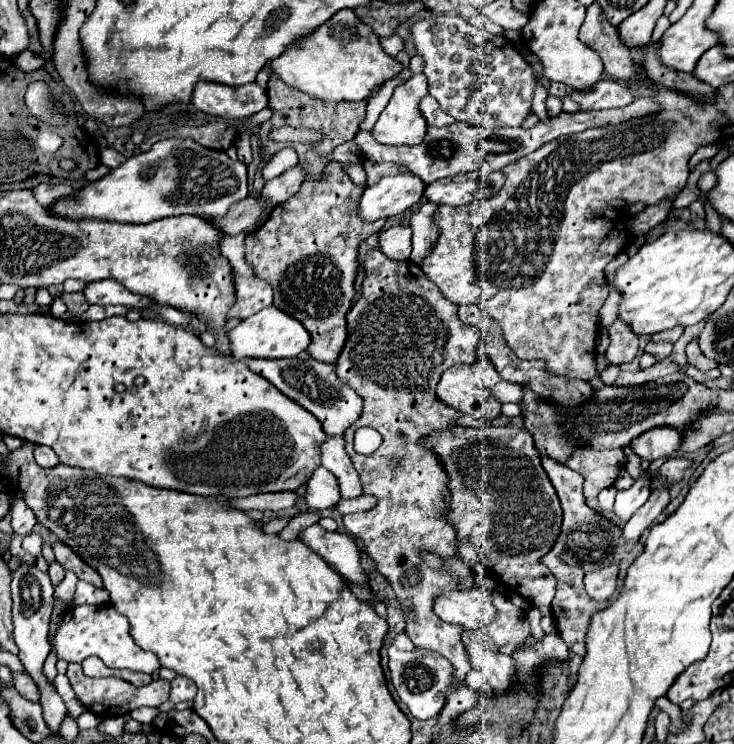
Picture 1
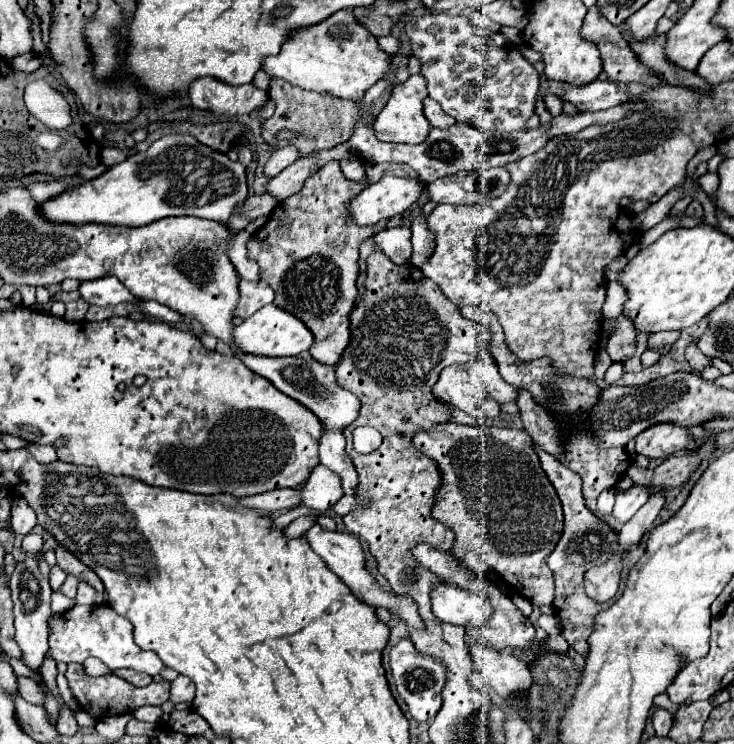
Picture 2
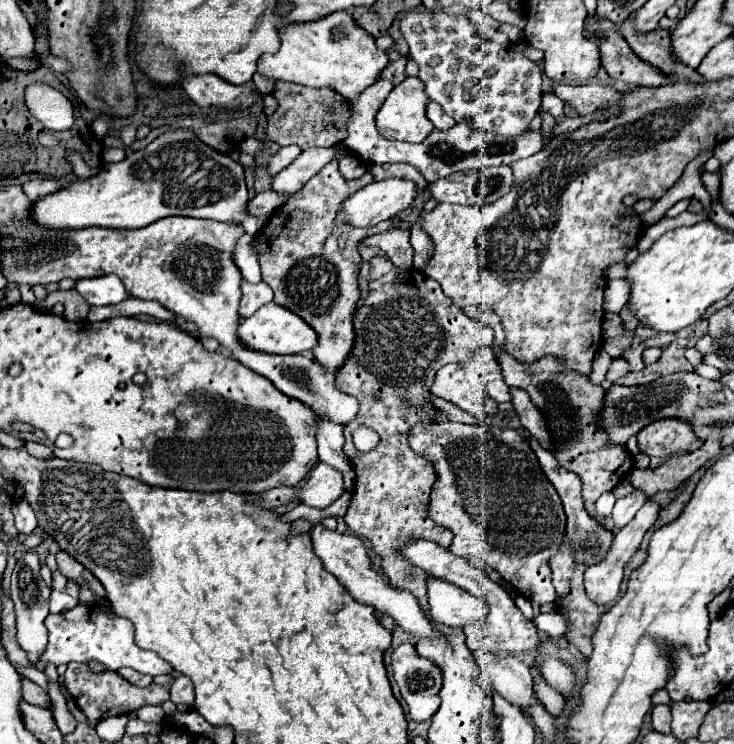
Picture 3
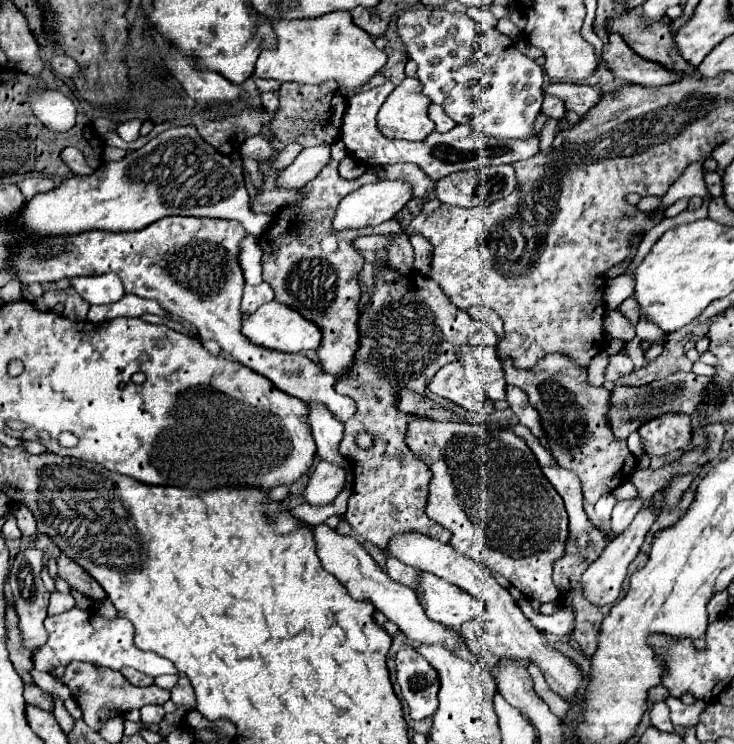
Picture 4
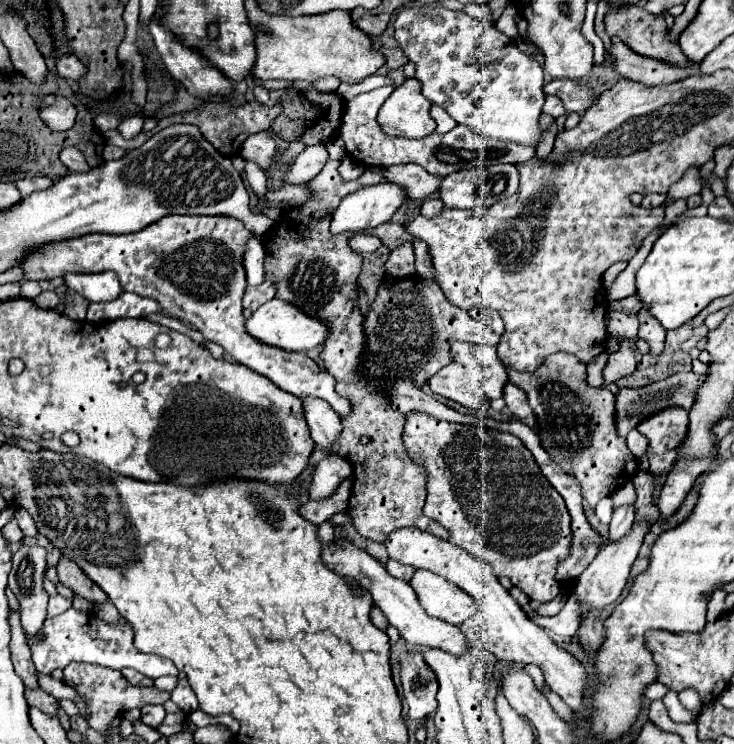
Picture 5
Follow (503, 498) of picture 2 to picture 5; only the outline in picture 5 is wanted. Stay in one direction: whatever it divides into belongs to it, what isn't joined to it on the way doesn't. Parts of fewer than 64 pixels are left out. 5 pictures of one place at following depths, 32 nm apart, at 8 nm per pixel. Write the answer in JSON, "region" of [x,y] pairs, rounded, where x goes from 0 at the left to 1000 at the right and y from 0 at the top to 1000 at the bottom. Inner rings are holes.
{"region":[[[578,554],[553,556],[548,591],[561,621],[572,624],[583,640],[578,691],[597,699],[613,715],[610,728],[665,755],[676,774],[689,774],[703,790],[719,798],[722,806],[738,812],[755,806],[763,796],[763,785],[757,785],[757,758],[774,747],[774,737],[779,734],[777,694],[760,661],[741,645],[741,640],[736,645],[736,629],[714,597],[698,583],[676,581],[662,573],[632,573],[594,565]]]}

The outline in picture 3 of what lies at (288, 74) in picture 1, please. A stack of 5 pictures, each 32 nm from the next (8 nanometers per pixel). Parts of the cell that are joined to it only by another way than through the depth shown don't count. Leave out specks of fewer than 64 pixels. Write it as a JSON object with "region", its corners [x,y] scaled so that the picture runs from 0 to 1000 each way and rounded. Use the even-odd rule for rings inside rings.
{"region":[[[471,13],[452,16],[431,30],[398,30],[381,35],[379,46],[381,65],[373,73],[354,75],[351,99],[414,116],[450,116],[471,134],[485,132],[496,118],[501,118],[529,86],[529,73],[512,65],[510,48],[490,38]]]}

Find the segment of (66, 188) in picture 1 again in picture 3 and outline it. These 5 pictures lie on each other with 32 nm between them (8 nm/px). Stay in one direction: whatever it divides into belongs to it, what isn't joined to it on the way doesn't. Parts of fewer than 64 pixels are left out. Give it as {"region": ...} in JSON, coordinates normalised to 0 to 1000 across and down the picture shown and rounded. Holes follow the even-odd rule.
{"region":[[[46,239],[46,242],[33,245],[30,247],[30,255],[33,255],[33,261],[41,269],[49,269],[49,266],[63,263],[68,258],[76,258],[82,250],[84,250],[84,245],[82,242],[74,242],[74,239]]]}

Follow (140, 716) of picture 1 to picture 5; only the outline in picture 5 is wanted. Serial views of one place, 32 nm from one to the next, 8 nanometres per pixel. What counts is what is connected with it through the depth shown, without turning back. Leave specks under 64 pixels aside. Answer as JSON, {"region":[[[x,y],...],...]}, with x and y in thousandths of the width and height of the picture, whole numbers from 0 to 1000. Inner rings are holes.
{"region":[[[213,946],[196,949],[193,952],[193,970],[207,978],[218,978],[218,973],[223,970],[223,949],[213,949]]]}

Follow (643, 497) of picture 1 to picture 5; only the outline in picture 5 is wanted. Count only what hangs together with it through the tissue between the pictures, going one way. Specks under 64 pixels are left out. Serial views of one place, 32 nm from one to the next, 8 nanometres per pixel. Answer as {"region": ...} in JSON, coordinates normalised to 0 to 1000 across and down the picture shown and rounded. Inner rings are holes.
{"region":[[[845,680],[837,685],[834,702],[831,702],[831,715],[828,715],[828,728],[847,726],[856,718],[856,710],[861,710],[864,702],[864,680]]]}

